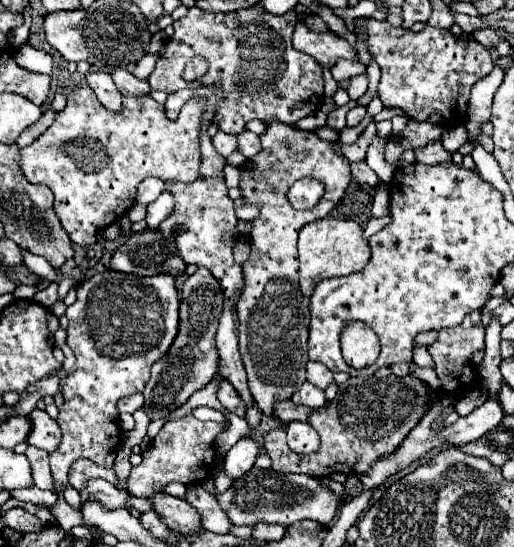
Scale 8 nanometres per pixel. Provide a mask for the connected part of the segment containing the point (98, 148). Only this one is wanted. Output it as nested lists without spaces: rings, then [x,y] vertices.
[[[80,84],[66,96],[66,108],[56,114],[52,126],[30,146],[20,148],[20,172],[32,184],[46,184],[52,188],[56,200],[54,210],[70,234],[70,240],[80,246],[90,246],[96,242],[96,234],[106,226],[118,222],[126,210],[132,208],[136,186],[146,176],[156,176],[160,180],[178,180],[178,182],[194,182],[198,178],[200,168],[200,116],[204,112],[204,100],[190,100],[178,120],[168,120],[164,114],[164,106],[158,104],[152,96],[144,98],[124,98],[122,110],[112,112],[104,108],[92,88]]]

